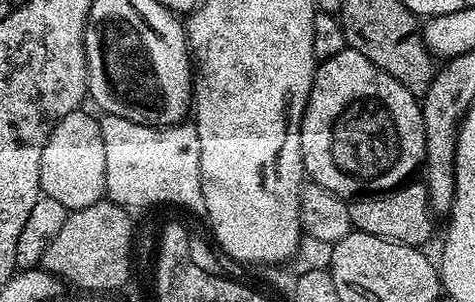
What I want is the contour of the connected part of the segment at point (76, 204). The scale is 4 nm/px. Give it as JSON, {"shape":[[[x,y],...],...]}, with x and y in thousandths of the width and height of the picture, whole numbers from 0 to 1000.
{"shape":[[[160,361],[118,411],[101,450],[101,477],[93,477],[93,517],[84,517],[88,642],[135,675],[143,702],[213,669],[223,639],[219,450],[211,437],[211,401],[177,368]]]}

